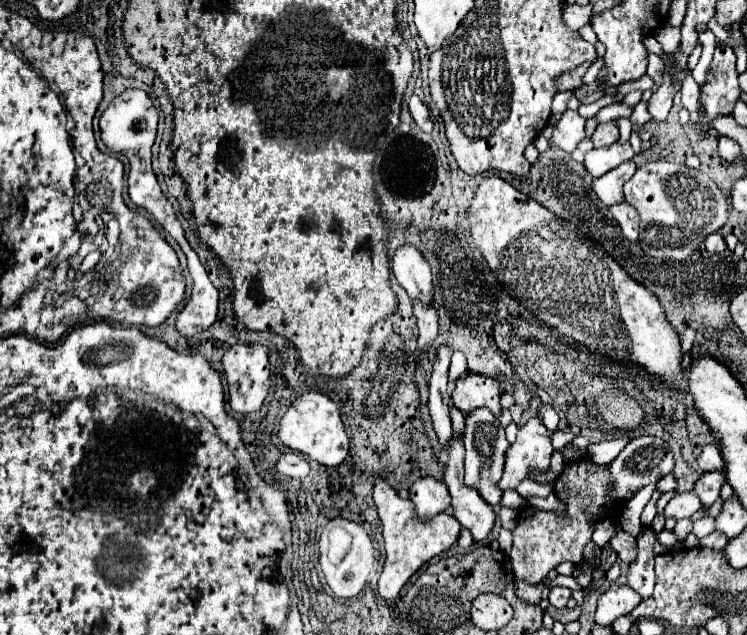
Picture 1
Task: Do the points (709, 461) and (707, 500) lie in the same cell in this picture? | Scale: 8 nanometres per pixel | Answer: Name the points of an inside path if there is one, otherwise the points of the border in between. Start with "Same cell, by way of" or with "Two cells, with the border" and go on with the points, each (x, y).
Two cells, with the border (702, 473), (725, 471)

